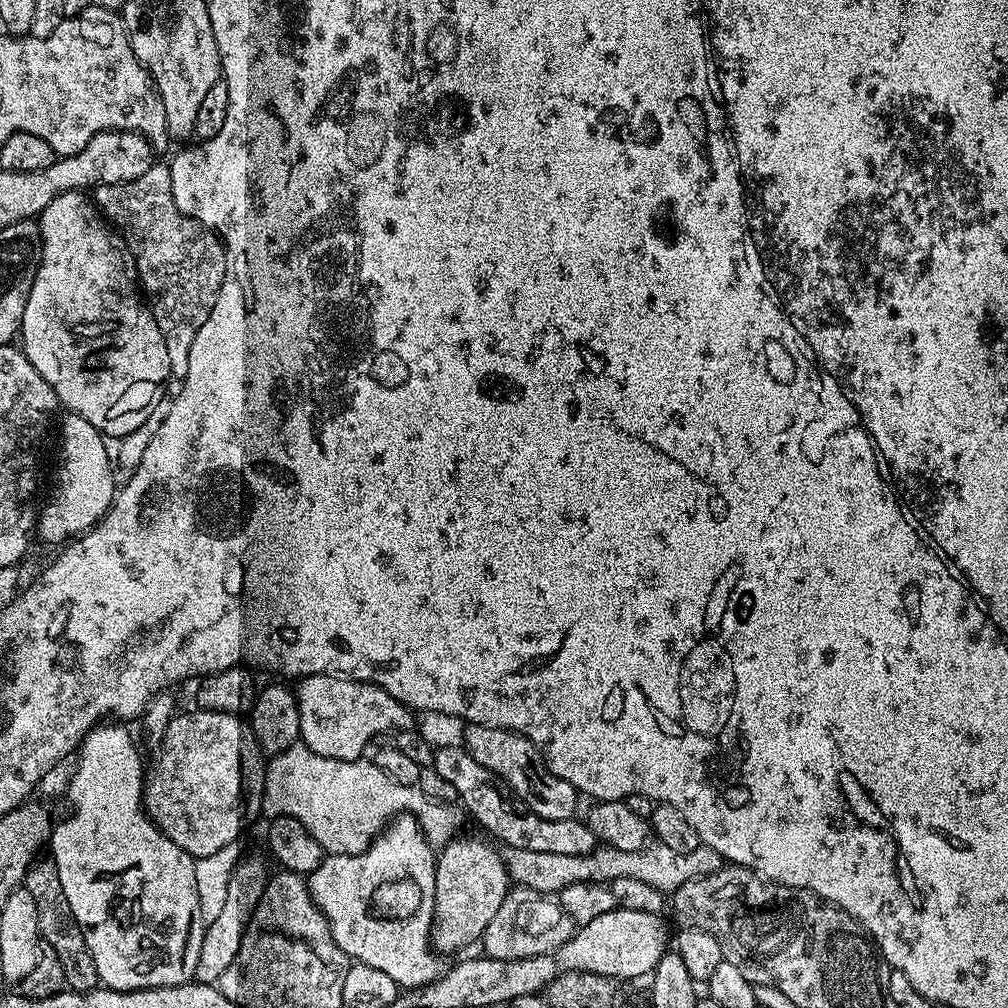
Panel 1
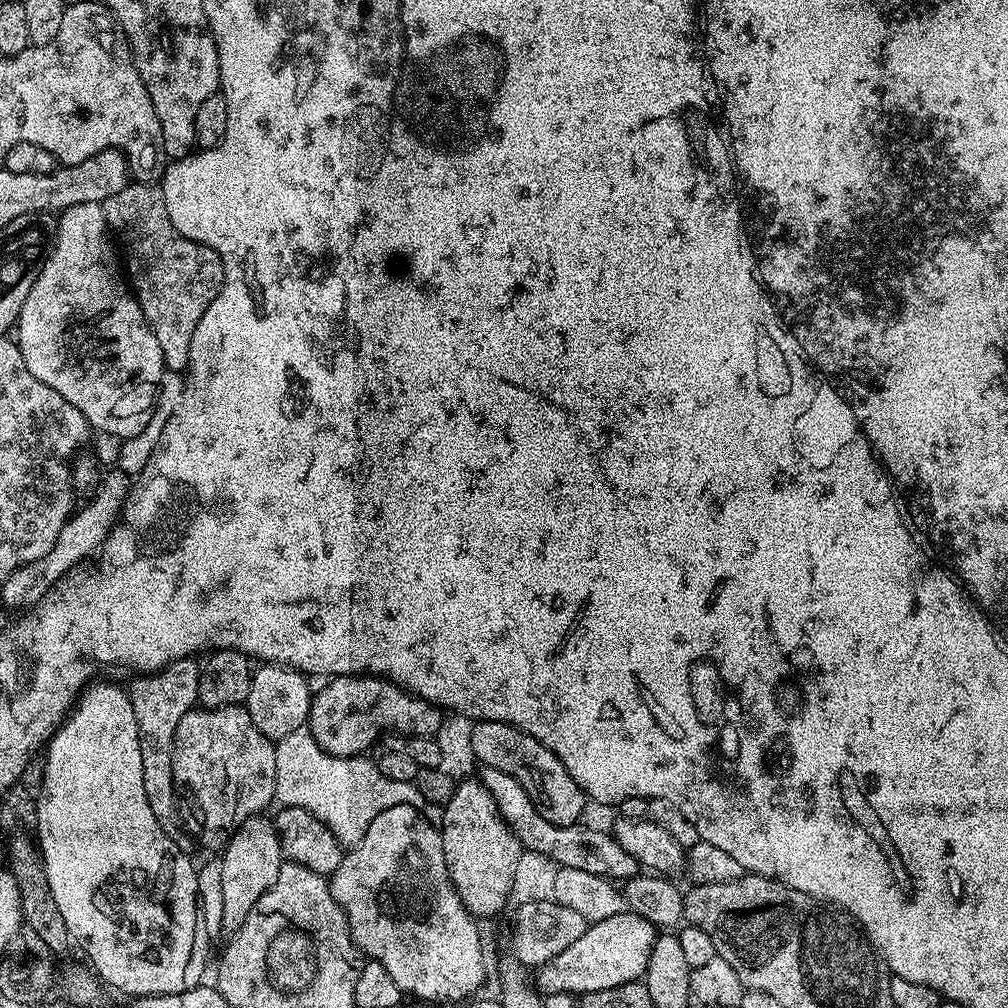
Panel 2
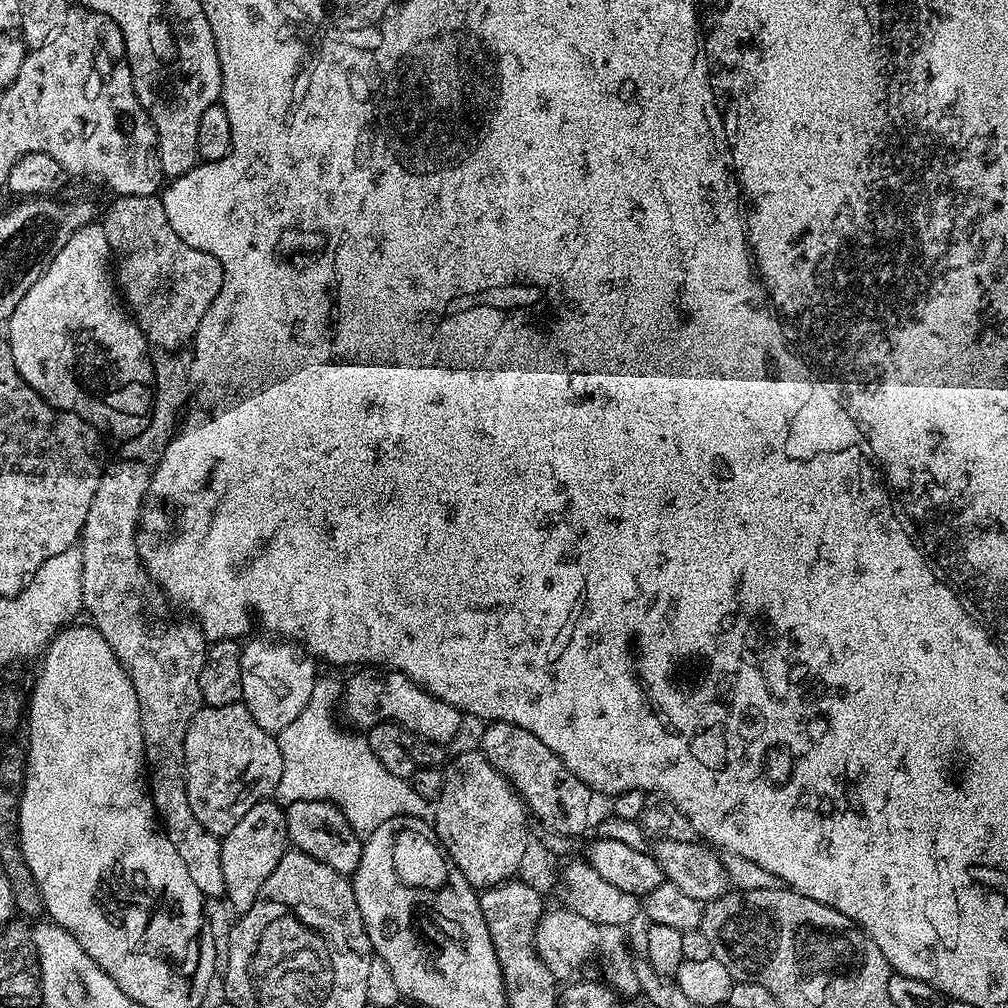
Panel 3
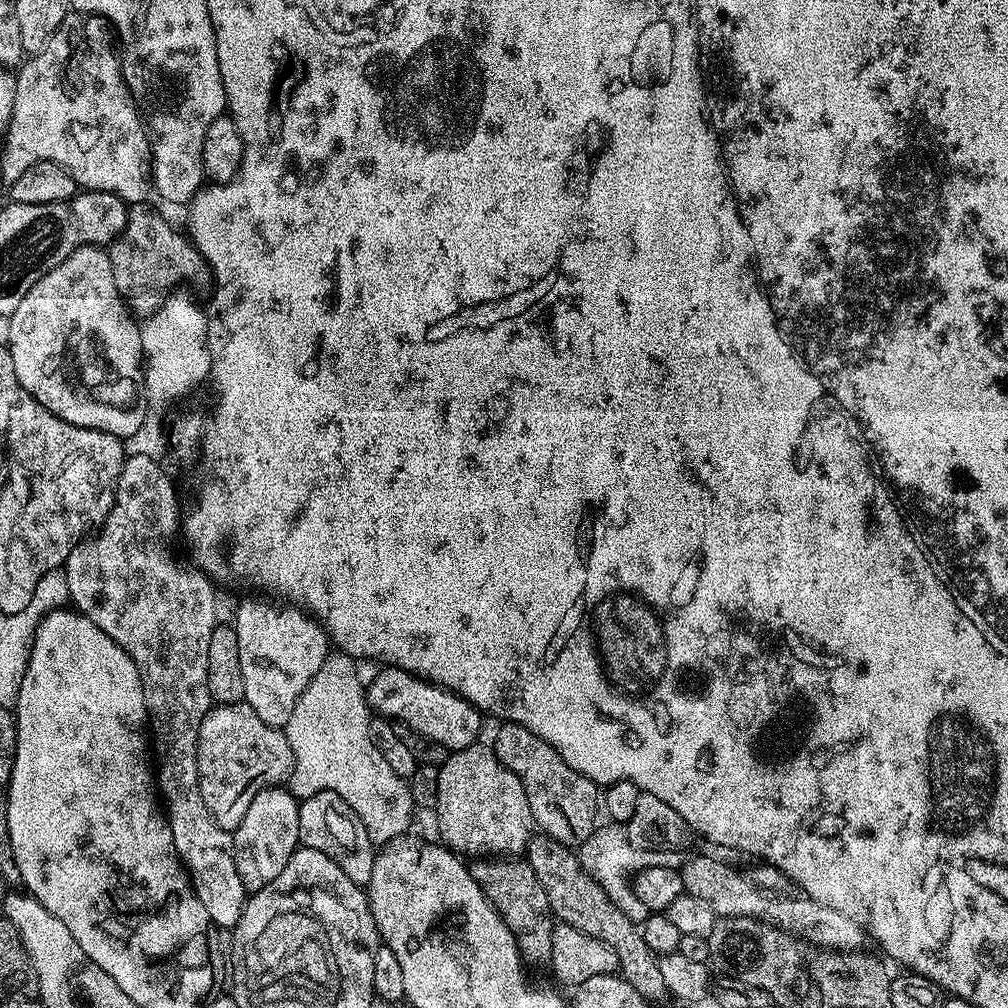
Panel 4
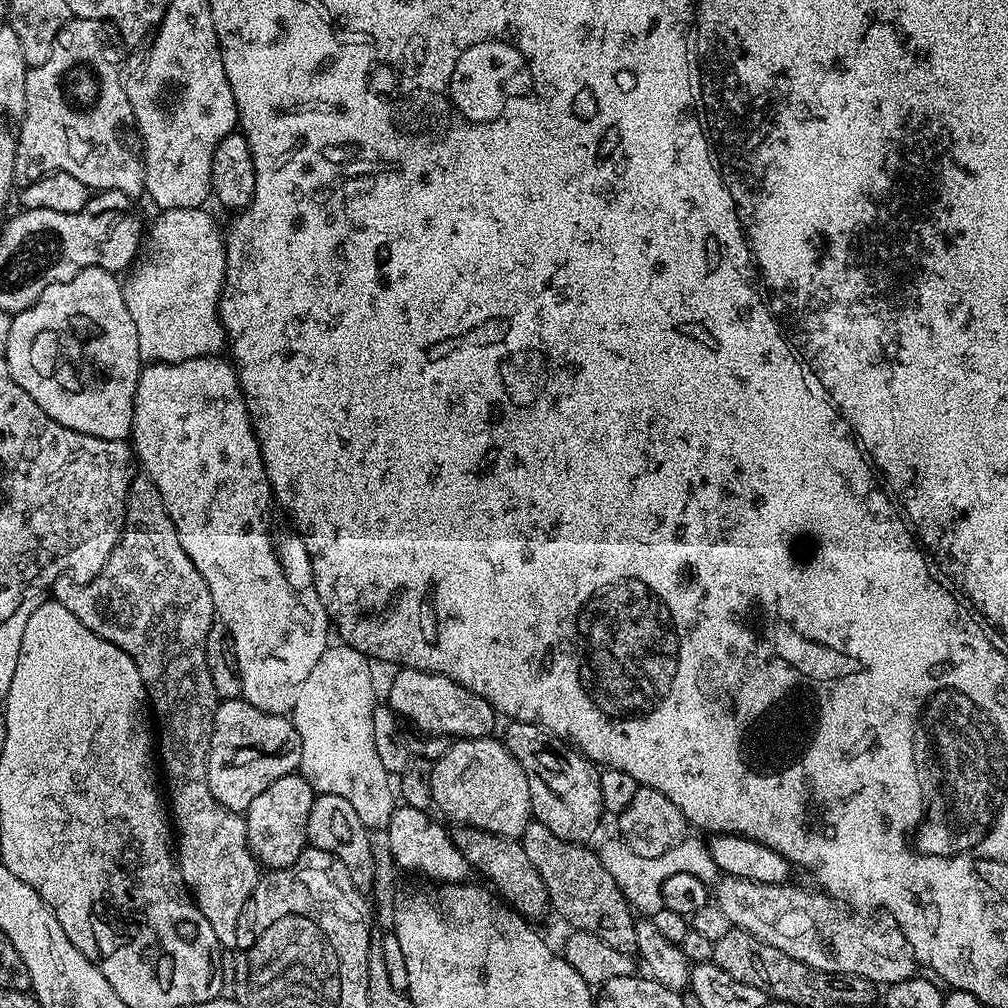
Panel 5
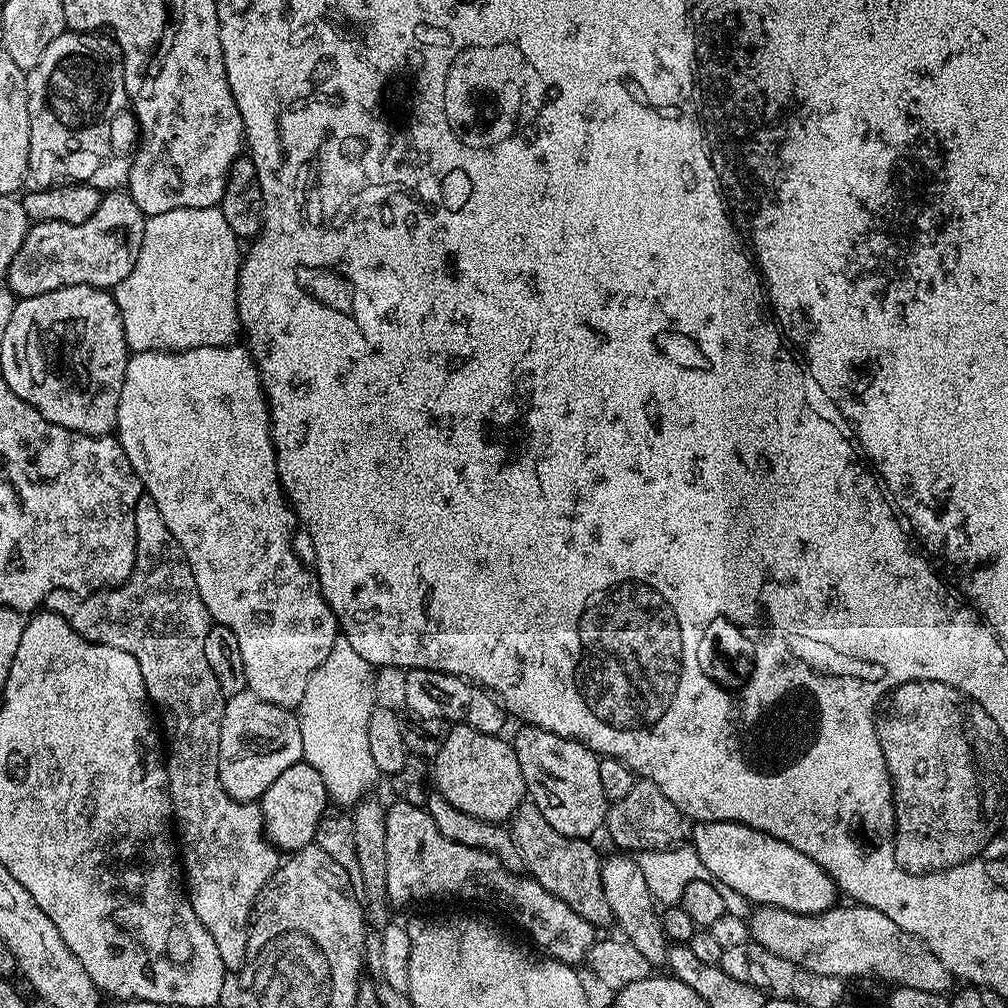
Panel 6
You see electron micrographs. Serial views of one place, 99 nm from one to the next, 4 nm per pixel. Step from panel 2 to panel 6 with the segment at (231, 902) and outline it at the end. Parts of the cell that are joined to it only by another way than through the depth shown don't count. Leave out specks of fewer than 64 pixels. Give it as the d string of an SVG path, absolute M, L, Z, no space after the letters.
M301 762L278 774L258 803L264 815L265 836L281 853L291 854L315 841L321 831L324 814L329 811L330 797L322 782L322 774L318 774L314 766Z

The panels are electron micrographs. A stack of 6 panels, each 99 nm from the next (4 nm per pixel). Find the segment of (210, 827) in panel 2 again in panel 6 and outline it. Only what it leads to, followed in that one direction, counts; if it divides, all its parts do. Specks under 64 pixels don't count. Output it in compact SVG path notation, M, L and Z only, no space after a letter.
M247 690L225 699L218 742L218 778L230 798L259 801L278 774L303 758L300 717L293 709L274 706L274 702L266 702L266 698Z

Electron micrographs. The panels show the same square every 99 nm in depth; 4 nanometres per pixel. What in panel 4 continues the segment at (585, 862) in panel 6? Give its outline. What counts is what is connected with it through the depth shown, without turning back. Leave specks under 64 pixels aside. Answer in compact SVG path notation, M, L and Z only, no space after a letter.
M543 834L533 835L526 845L526 859L529 866L538 874L538 882L542 882L542 890L546 890L546 898L550 898L553 917L559 923L569 924L582 930L590 938L598 938L618 954L618 972L626 982L634 986L640 995L648 1002L665 998L667 993L666 982L662 982L662 970L657 953L646 946L641 925L635 924L586 874L579 855L569 845L558 842L554 838Z

